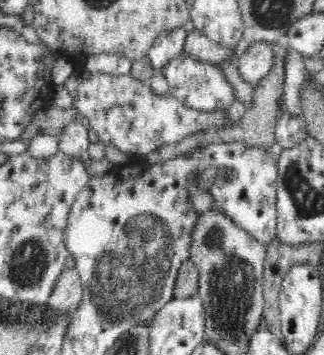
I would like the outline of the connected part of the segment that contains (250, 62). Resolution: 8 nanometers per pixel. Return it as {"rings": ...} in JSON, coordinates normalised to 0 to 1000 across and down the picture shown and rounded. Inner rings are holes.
{"rings":[[[818,115],[775,118],[756,146],[722,169],[744,228],[784,239],[799,234],[843,186],[836,127]]]}

